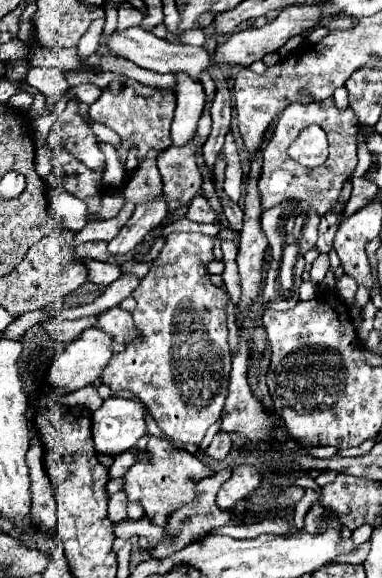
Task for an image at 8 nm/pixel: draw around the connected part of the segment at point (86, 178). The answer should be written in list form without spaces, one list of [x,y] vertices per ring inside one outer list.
[[[57,147],[53,149],[53,173],[61,179],[61,185],[69,193],[81,197],[87,203],[89,221],[99,221],[95,213],[99,209],[99,199],[103,195],[103,189],[97,189],[97,181],[103,169],[101,171],[87,169],[81,161],[77,161],[63,147]]]

